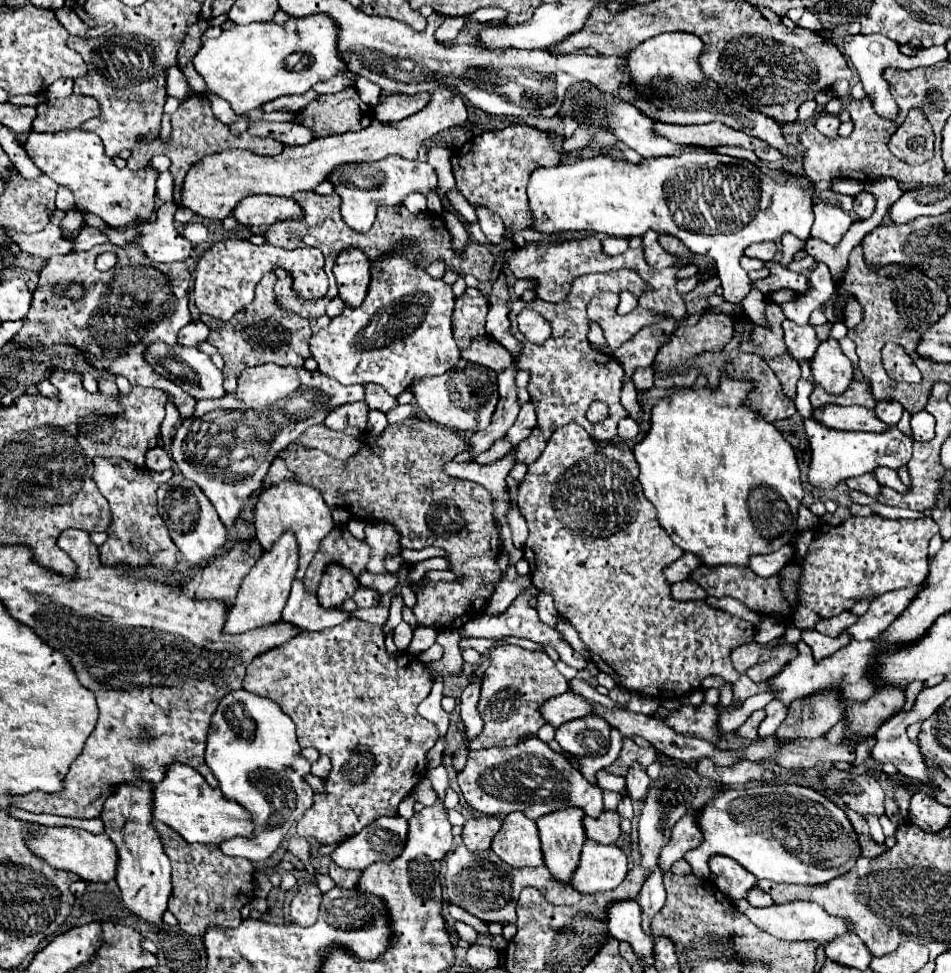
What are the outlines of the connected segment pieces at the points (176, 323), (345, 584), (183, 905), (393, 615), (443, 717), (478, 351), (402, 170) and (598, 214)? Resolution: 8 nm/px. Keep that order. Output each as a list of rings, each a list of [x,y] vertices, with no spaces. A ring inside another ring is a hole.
[[[130,244],[130,246],[94,246],[92,250],[86,252],[68,252],[68,254],[60,254],[60,256],[52,256],[48,260],[48,264],[42,268],[40,272],[40,284],[38,290],[34,292],[32,298],[32,306],[30,312],[24,318],[24,326],[22,330],[14,336],[16,342],[20,342],[22,346],[54,346],[54,344],[72,344],[76,346],[96,368],[112,372],[112,374],[122,374],[128,378],[128,382],[132,386],[154,386],[160,390],[166,390],[168,398],[174,400],[178,412],[180,412],[180,420],[188,418],[190,412],[194,412],[194,404],[196,400],[186,394],[180,386],[176,386],[174,382],[162,378],[160,374],[154,374],[154,370],[150,370],[150,366],[146,362],[142,362],[142,350],[146,350],[144,346],[154,342],[154,340],[162,340],[168,346],[176,344],[176,336],[180,332],[180,328],[184,328],[192,318],[188,312],[188,288],[190,288],[190,270],[184,262],[176,262],[176,264],[160,264],[150,260],[142,248]],[[112,250],[116,252],[116,266],[112,266],[108,272],[100,272],[94,266],[94,256]],[[62,282],[62,284],[70,284],[70,282],[80,282],[86,290],[86,298],[82,298],[82,302],[70,302],[68,298],[58,298],[52,292],[52,284]]]
[[[332,562],[326,566],[326,572],[318,586],[318,600],[324,608],[334,608],[342,604],[346,598],[352,598],[356,588],[358,578],[348,568]]]
[[[156,820],[156,830],[162,838],[166,856],[172,860],[172,894],[168,910],[176,916],[180,930],[202,936],[212,926],[224,928],[224,920],[240,920],[240,908],[254,896],[252,876],[256,870],[250,860],[224,856],[214,844],[190,844],[160,820]]]
[[[396,596],[390,602],[390,618],[384,624],[384,634],[388,634],[390,630],[394,630],[402,622],[402,608],[404,608],[404,600],[402,600],[402,596]]]
[[[436,678],[434,682],[430,694],[419,704],[417,710],[423,718],[435,723],[439,736],[444,736],[449,727],[449,718],[447,717],[449,715],[441,705],[444,689],[443,678]]]
[[[488,336],[472,338],[472,344],[466,350],[462,350],[460,356],[468,362],[476,362],[476,364],[482,364],[486,368],[492,368],[494,372],[500,372],[506,366],[514,364],[510,354],[506,354],[506,348],[498,346],[498,342],[494,342]]]
[[[386,156],[376,162],[350,162],[344,166],[334,168],[328,176],[328,182],[334,184],[334,192],[340,196],[340,214],[342,220],[356,232],[370,230],[370,224],[376,218],[376,210],[380,206],[396,206],[402,204],[404,196],[420,190],[422,194],[428,194],[436,188],[436,174],[434,168],[428,162],[420,160],[406,160],[402,156]]]
[[[608,154],[586,156],[574,164],[562,164],[554,168],[538,168],[528,182],[528,206],[534,214],[534,232],[542,238],[550,238],[562,230],[588,230],[604,236],[632,238],[644,236],[648,230],[678,238],[690,252],[708,254],[716,260],[718,278],[724,288],[724,300],[740,304],[750,292],[747,272],[740,268],[742,252],[754,242],[776,240],[784,232],[796,234],[806,240],[814,222],[814,184],[806,176],[790,176],[776,180],[764,174],[748,160],[738,160],[720,154],[682,154],[682,156],[658,156],[644,158],[638,164],[618,160]]]

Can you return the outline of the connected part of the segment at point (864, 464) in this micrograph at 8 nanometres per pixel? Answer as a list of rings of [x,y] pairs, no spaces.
[[[800,378],[796,384],[796,398],[794,398],[796,410],[802,416],[806,436],[812,448],[812,462],[808,470],[808,482],[814,488],[830,490],[838,486],[840,482],[846,482],[848,478],[862,476],[866,472],[872,472],[878,466],[888,468],[900,468],[908,464],[912,456],[912,438],[902,434],[898,428],[890,428],[888,434],[874,434],[874,432],[844,432],[844,430],[832,430],[824,426],[822,422],[814,420],[812,406],[808,402],[808,380]]]

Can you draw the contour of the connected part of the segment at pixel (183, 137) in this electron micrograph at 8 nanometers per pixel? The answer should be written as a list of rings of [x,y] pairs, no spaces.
[[[190,94],[182,104],[180,108],[172,114],[172,132],[170,132],[170,138],[168,140],[162,140],[160,136],[154,138],[152,142],[136,142],[136,146],[130,150],[130,158],[126,160],[128,168],[132,170],[140,170],[146,162],[150,162],[154,156],[158,154],[166,154],[170,160],[172,160],[172,166],[170,166],[170,172],[174,176],[174,182],[176,182],[176,192],[174,192],[174,200],[178,202],[180,198],[180,190],[182,190],[182,182],[190,170],[190,166],[194,162],[198,162],[200,158],[208,156],[208,154],[216,154],[216,152],[222,152],[222,150],[228,150],[228,148],[240,148],[240,150],[248,150],[248,152],[254,152],[254,154],[260,154],[260,156],[276,156],[282,152],[284,144],[274,140],[274,138],[258,138],[258,136],[250,136],[248,132],[242,132],[242,134],[232,134],[230,128],[226,124],[222,124],[214,114],[212,114],[212,108],[210,108],[210,100],[206,94]]]

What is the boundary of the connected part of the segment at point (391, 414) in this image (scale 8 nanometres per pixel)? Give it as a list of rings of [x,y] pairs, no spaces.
[[[412,404],[394,406],[392,410],[388,410],[388,412],[386,412],[386,418],[388,418],[388,422],[390,422],[390,424],[392,424],[392,422],[402,422],[402,420],[412,418],[412,416],[416,416],[416,408],[414,408]]]

